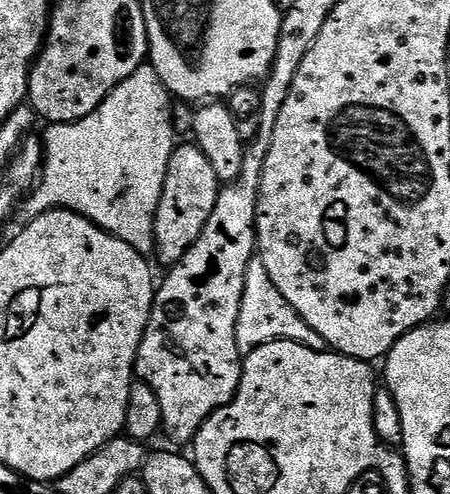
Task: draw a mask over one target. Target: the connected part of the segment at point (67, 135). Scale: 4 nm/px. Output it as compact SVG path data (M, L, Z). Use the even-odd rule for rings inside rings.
M149 65L138 67L133 74L121 81L97 105L89 117L76 123L52 123L41 135L43 165L41 174L29 194L17 208L17 219L26 225L47 211L65 210L84 215L90 223L97 224L102 231L125 241L137 253L150 256L155 249L155 214L161 201L161 189L165 185L165 173L169 157L175 152L175 127L171 124L173 96L167 86L157 77L157 69Z

